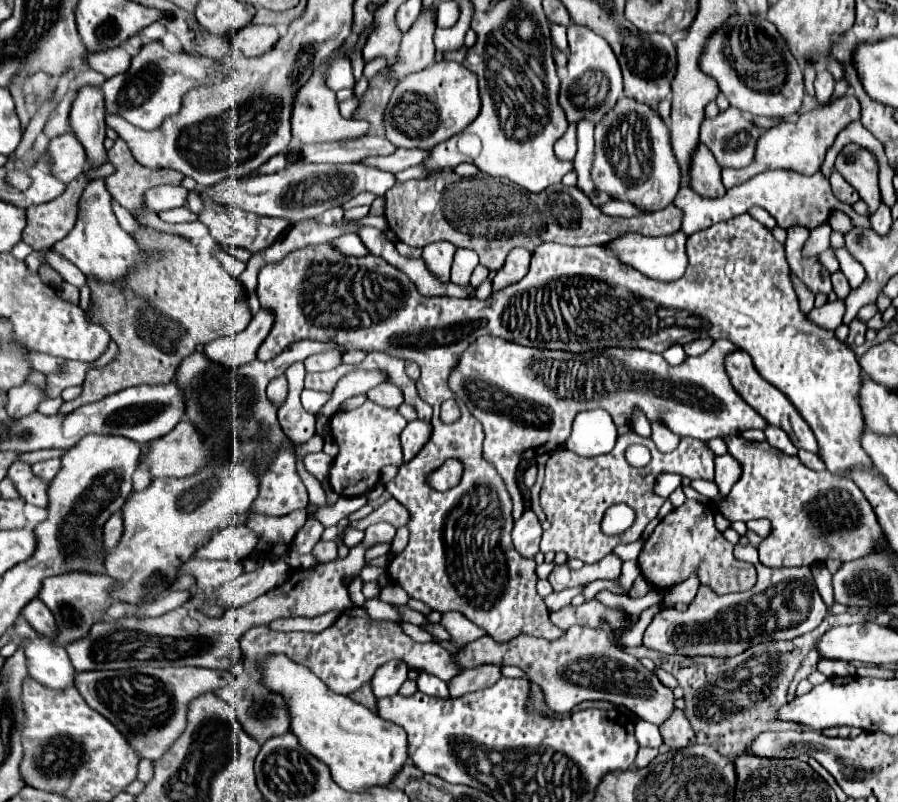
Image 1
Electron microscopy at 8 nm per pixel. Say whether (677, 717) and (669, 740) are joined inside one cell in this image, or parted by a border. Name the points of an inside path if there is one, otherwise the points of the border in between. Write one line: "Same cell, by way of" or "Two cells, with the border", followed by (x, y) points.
Same cell, by way of (667, 729)

